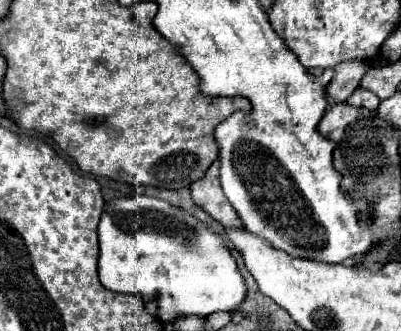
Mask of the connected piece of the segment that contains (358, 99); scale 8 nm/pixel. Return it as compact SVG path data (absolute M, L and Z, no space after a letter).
M356 89L350 97L348 97L348 103L352 107L364 107L364 109L370 109L370 111L376 111L378 105L380 105L380 99L368 91L368 89Z

